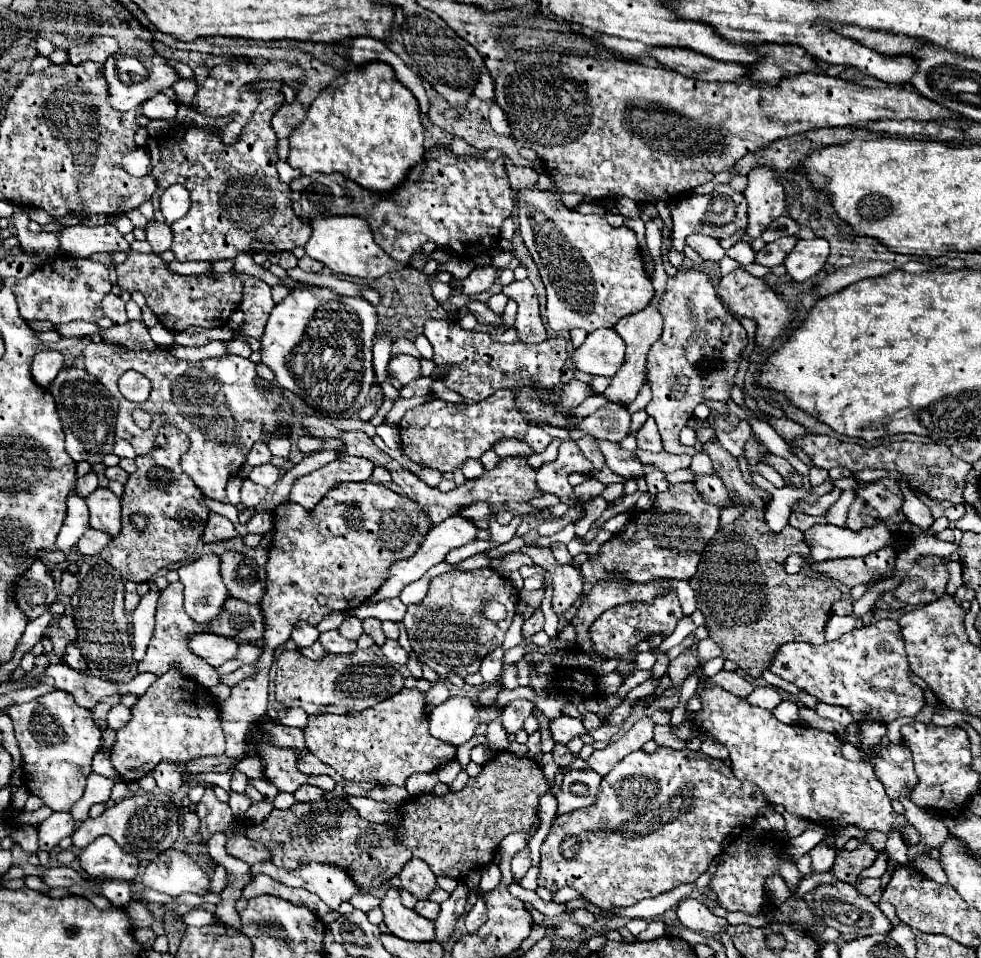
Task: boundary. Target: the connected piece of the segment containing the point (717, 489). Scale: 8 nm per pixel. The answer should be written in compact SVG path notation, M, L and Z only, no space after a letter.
M698 475L694 485L696 485L696 489L704 501L718 505L718 507L728 505L728 491L716 475Z

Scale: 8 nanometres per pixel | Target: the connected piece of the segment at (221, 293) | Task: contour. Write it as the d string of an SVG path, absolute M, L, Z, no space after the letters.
M130 251L128 259L116 265L118 285L122 291L140 291L146 297L148 307L158 315L158 321L168 331L184 331L190 325L196 327L224 327L230 315L238 309L242 299L242 281L224 273L224 277L214 275L178 275L168 269L158 253L136 253Z

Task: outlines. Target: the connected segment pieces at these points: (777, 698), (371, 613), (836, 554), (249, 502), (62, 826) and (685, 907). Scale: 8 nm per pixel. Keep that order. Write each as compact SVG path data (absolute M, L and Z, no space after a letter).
M758 687L748 697L744 697L744 701L750 703L750 705L754 705L754 707L774 709L782 701L782 695L774 687Z
M396 597L396 599L384 599L384 603L378 603L378 605L374 606L362 604L354 611L355 616L360 620L373 617L380 619L380 621L384 621L384 619L402 621L404 611L406 611L406 605Z
M814 525L804 531L804 539L810 545L812 559L844 559L844 557L866 557L872 551L886 547L892 541L892 533L884 525L866 527L864 531L848 531L836 525Z
M244 479L240 493L242 493L242 505L246 509L254 509L266 497L268 491L266 491L266 487L260 487L260 485L252 483L250 479Z
M52 813L46 821L38 825L38 837L40 837L40 849L52 851L60 839L72 835L76 829L76 821L72 819L72 813Z
M684 899L678 905L676 913L678 913L678 921L692 931L708 931L710 933L712 919L714 919L714 927L722 927L722 917L716 917L714 913L710 913L710 909L704 907L696 899Z

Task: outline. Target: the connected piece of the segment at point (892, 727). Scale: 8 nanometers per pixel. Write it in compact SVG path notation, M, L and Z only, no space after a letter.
M901 717L887 724L888 733L886 733L886 737L890 739L890 743L900 743L902 741L902 735L900 735L901 727L913 723L913 721L913 717Z

